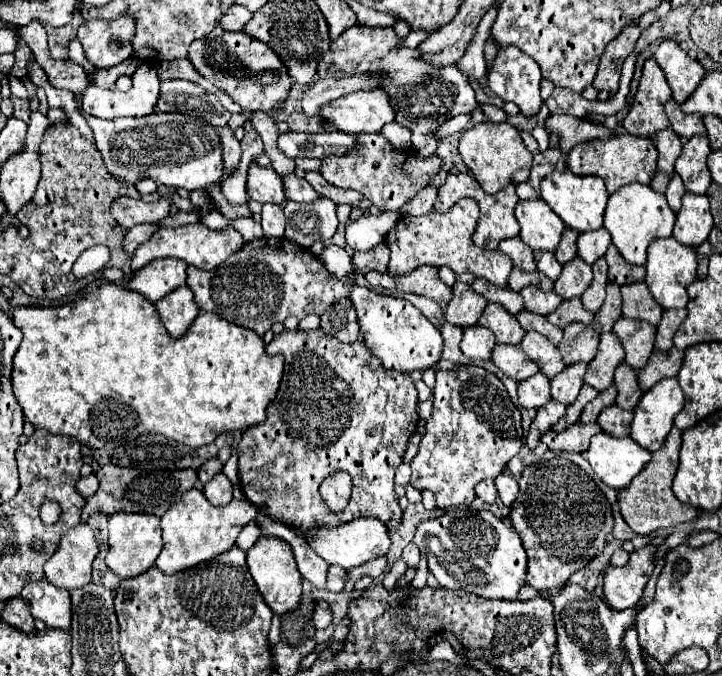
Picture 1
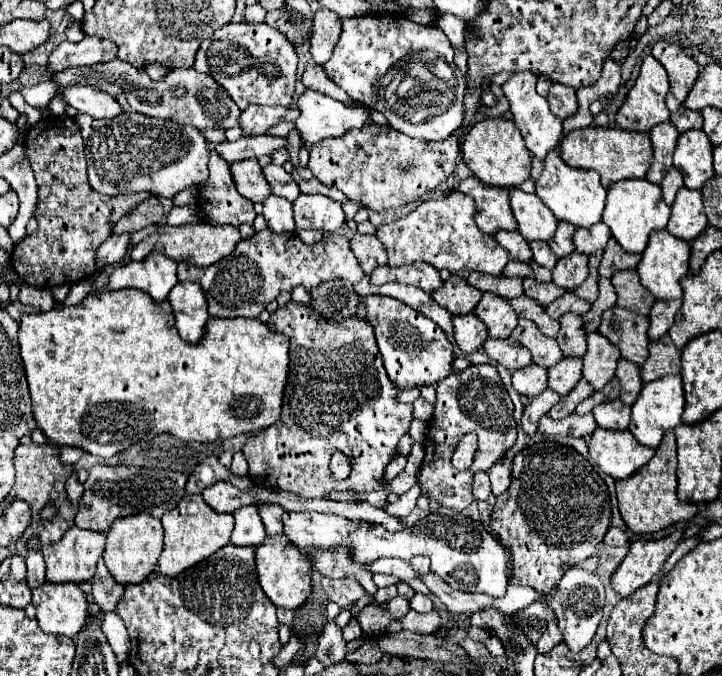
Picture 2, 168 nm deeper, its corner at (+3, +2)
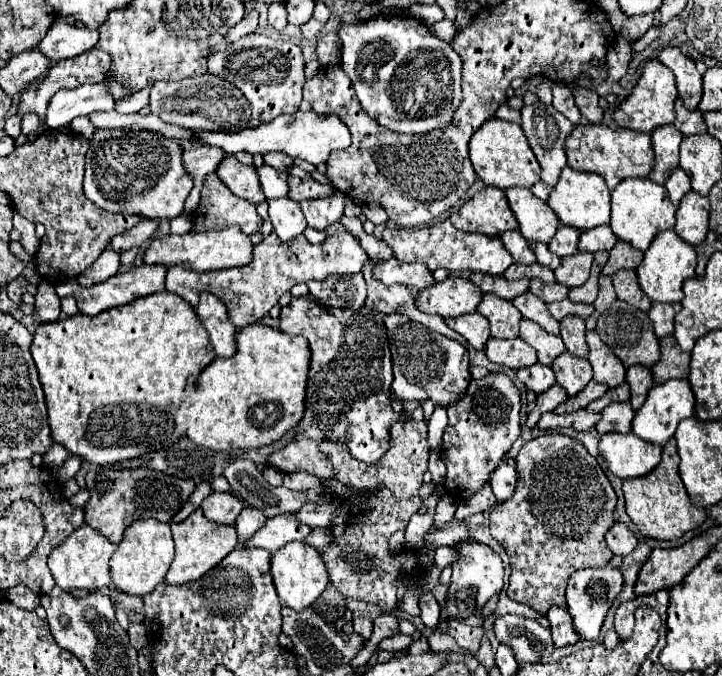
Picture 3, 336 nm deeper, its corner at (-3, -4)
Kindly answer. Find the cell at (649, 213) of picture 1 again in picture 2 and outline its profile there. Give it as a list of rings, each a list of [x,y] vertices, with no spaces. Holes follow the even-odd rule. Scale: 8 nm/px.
[[[623,179],[613,183],[607,191],[603,223],[611,229],[613,237],[627,253],[643,253],[643,249],[647,247],[649,233],[653,229],[665,229],[669,217],[671,217],[671,207],[663,201],[661,187],[649,183],[647,179]]]

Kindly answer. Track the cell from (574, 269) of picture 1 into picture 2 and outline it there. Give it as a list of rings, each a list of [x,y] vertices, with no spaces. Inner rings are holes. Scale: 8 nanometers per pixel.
[[[577,251],[567,257],[561,257],[553,267],[553,283],[561,285],[567,291],[575,289],[585,279],[587,279],[587,255],[581,255]]]

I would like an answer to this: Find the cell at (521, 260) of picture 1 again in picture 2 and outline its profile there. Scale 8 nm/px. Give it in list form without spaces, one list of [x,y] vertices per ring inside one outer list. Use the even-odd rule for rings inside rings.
[[[497,231],[495,239],[509,251],[509,255],[517,261],[529,261],[531,259],[531,247],[521,237],[519,231]]]

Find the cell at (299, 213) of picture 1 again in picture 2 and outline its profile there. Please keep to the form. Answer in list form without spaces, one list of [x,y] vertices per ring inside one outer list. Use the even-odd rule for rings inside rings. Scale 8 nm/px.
[[[299,195],[293,201],[297,229],[319,229],[323,233],[333,233],[345,223],[345,213],[339,201],[325,195]]]

